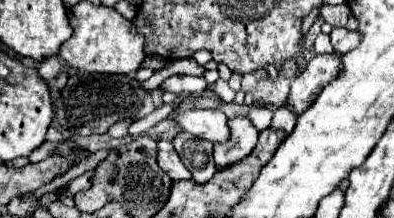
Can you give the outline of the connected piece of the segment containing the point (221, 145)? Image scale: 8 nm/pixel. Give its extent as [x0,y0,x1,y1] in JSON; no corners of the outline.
[213,116,259,168]

